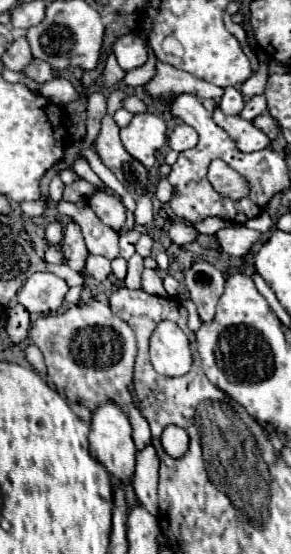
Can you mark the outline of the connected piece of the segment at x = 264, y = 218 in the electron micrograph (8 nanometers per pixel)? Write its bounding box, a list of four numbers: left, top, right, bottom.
[231,211,270,233]

